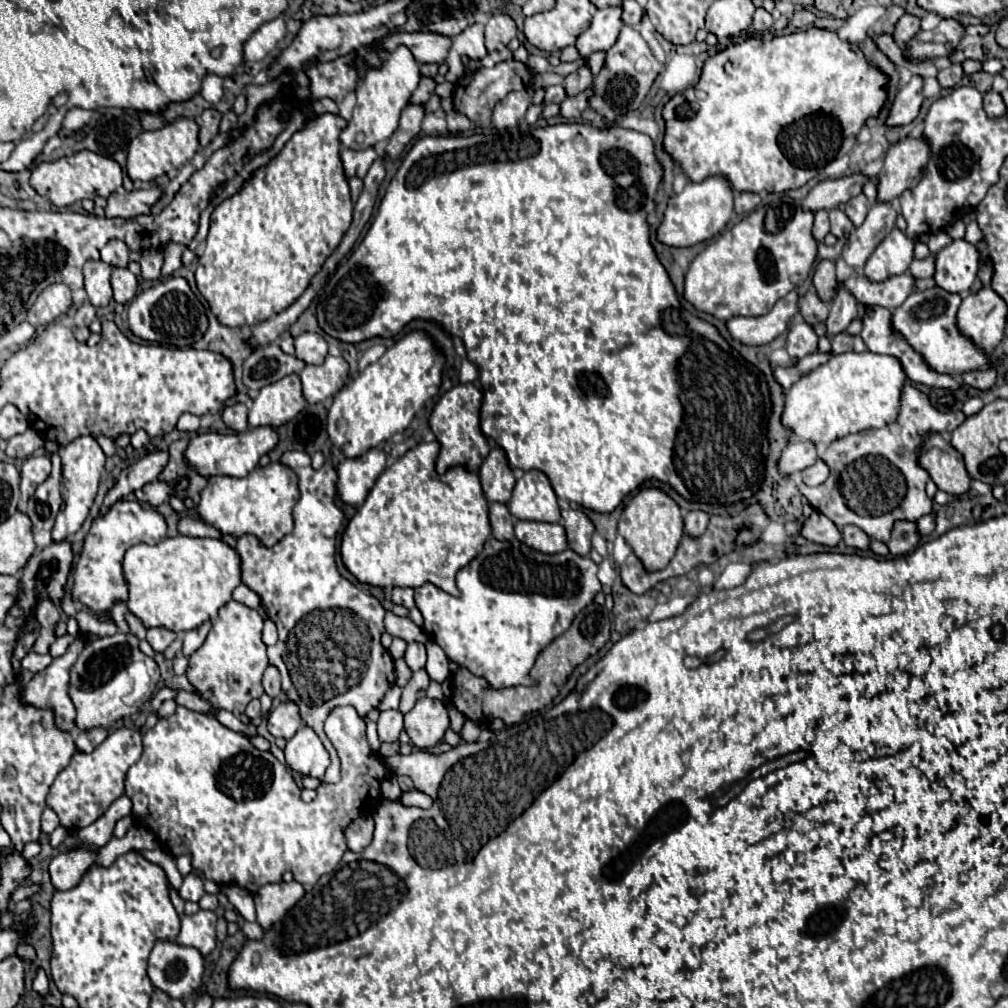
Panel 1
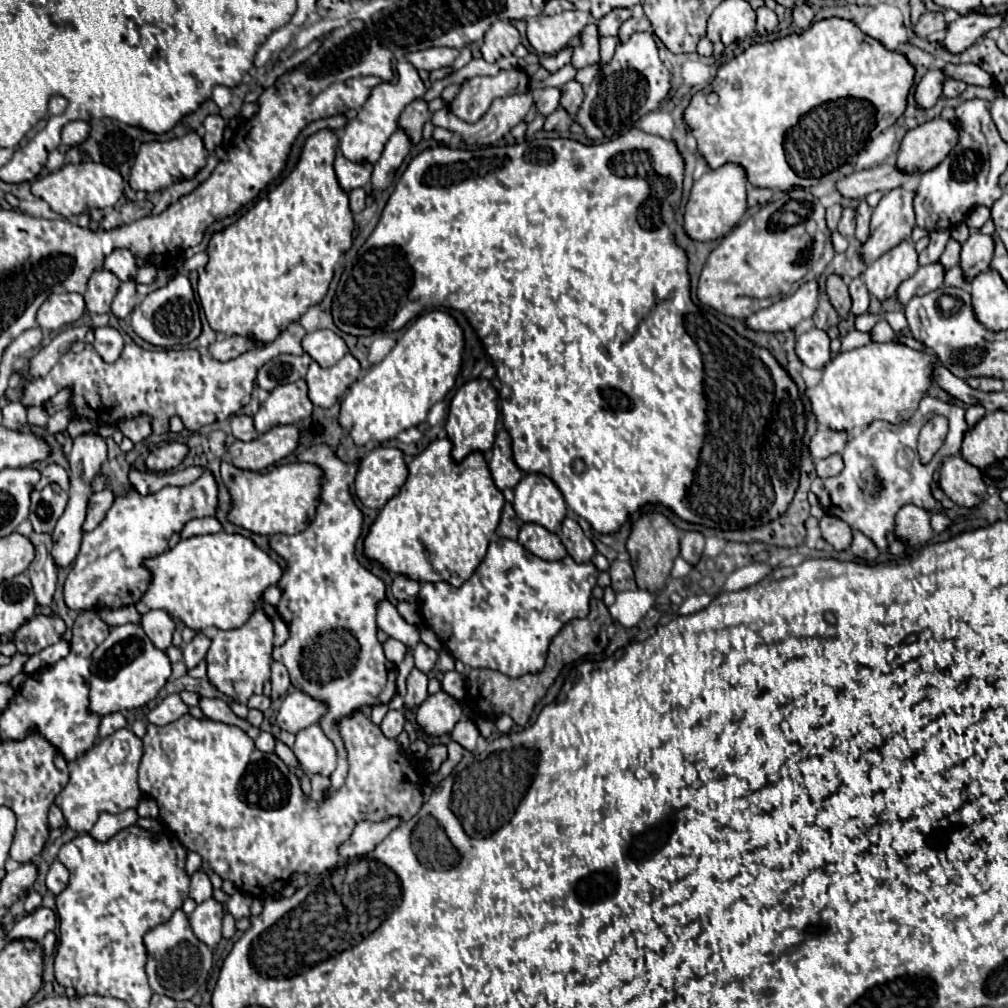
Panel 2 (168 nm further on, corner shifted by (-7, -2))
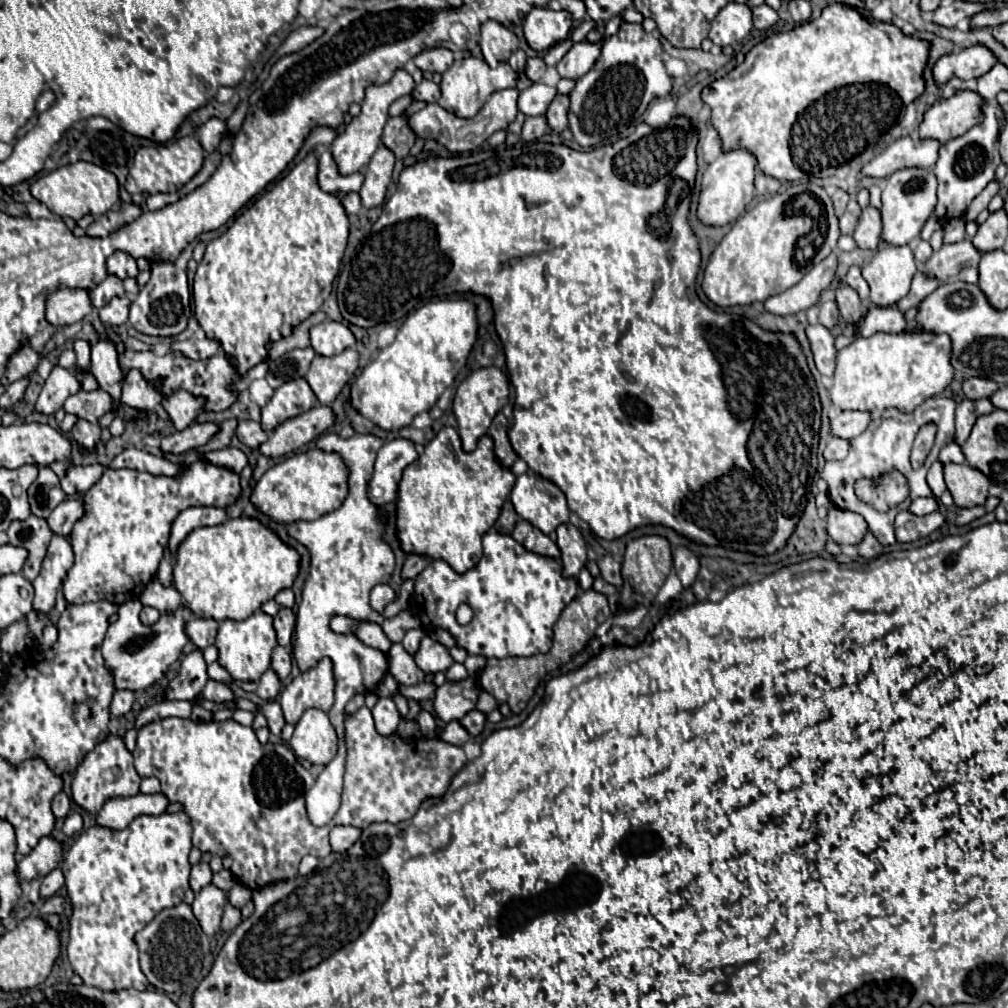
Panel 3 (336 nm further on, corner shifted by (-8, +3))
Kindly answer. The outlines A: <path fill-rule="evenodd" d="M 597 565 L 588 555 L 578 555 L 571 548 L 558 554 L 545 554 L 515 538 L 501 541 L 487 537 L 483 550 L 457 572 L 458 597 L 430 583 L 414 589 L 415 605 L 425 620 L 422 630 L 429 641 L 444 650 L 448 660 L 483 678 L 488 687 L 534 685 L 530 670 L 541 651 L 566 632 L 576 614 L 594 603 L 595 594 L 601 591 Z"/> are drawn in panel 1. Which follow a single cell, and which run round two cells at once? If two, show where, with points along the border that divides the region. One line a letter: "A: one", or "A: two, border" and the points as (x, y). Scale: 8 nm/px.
A: one

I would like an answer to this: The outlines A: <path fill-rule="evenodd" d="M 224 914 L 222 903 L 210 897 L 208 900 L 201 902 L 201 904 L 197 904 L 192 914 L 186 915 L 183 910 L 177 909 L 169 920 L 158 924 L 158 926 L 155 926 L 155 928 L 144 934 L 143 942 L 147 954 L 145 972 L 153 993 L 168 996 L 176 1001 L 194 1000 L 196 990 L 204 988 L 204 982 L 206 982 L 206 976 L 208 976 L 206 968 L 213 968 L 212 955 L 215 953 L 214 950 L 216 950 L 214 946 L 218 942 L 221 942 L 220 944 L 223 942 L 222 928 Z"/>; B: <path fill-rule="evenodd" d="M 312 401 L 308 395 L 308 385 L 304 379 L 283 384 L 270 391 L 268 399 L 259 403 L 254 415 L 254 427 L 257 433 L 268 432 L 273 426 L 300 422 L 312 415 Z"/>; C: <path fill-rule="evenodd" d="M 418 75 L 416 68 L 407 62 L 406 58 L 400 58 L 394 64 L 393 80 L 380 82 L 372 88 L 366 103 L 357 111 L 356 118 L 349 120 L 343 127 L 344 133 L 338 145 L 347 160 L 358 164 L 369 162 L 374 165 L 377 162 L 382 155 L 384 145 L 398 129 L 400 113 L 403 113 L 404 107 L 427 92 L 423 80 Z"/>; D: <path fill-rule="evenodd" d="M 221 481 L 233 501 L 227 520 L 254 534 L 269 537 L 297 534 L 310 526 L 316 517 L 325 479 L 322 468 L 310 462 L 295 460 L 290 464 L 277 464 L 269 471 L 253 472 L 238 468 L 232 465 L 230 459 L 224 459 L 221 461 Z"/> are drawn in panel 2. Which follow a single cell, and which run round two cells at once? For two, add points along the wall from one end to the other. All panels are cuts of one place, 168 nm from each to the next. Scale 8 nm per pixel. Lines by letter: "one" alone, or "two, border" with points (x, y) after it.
A: two, border (189, 915), (188, 920), (192, 932), (213, 950)
B: one
C: one
D: one

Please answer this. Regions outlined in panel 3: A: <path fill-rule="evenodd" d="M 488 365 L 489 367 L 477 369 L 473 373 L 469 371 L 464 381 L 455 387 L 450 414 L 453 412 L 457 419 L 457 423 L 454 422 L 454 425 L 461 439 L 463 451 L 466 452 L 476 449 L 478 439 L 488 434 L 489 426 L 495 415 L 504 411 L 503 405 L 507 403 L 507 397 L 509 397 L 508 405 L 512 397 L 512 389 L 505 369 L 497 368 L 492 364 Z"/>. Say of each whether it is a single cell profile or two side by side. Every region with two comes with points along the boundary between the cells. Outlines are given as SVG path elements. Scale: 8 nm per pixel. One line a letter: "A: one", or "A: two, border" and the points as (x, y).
A: one

